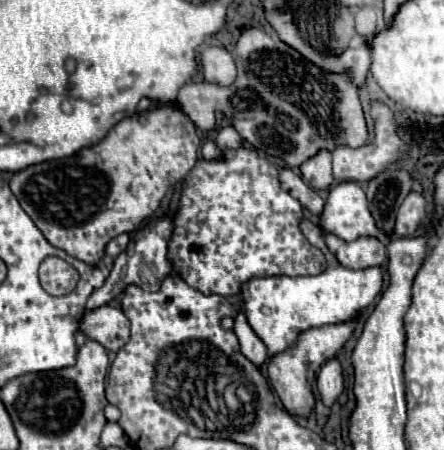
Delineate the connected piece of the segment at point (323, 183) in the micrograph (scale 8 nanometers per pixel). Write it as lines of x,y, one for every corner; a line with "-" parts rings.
321,151
321,155
315,155
313,159
307,159
301,165
301,177
313,189
329,189
329,185
333,183
331,153
329,151

